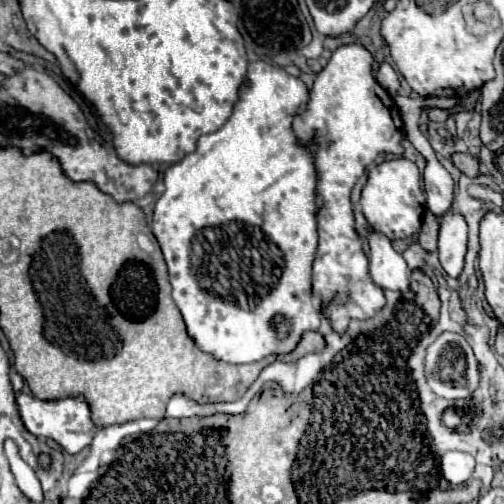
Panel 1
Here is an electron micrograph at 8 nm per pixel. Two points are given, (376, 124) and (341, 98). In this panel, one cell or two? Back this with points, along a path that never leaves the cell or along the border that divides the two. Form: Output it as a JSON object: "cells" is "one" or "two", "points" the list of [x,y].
{"cells":"one","points":[[373,115]]}

